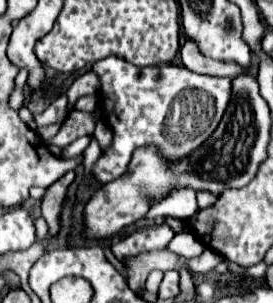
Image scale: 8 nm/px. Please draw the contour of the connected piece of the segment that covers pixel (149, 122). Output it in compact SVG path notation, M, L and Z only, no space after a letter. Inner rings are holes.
M109 56L95 62L93 72L101 80L101 102L109 106L111 112L117 112L105 114L105 122L113 132L113 150L105 152L93 166L99 182L103 182L103 172L111 172L107 180L119 178L127 170L133 150L139 146L155 144L169 160L187 156L187 152L193 152L215 132L231 94L231 78L201 76L173 64L139 68L117 56ZM165 118L167 126L163 126Z

